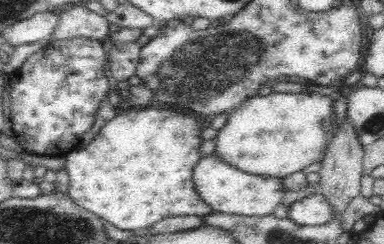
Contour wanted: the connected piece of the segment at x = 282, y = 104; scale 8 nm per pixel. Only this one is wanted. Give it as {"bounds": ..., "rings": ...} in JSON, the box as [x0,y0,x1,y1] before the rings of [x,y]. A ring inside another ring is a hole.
{"bounds":[212,92,334,178],"rings":[[[273,92],[269,95],[253,95],[229,111],[224,126],[217,131],[213,138],[215,147],[212,155],[223,162],[256,176],[282,178],[292,173],[303,171],[309,166],[322,161],[328,143],[332,139],[334,101],[329,95],[317,92],[294,93]]]}

